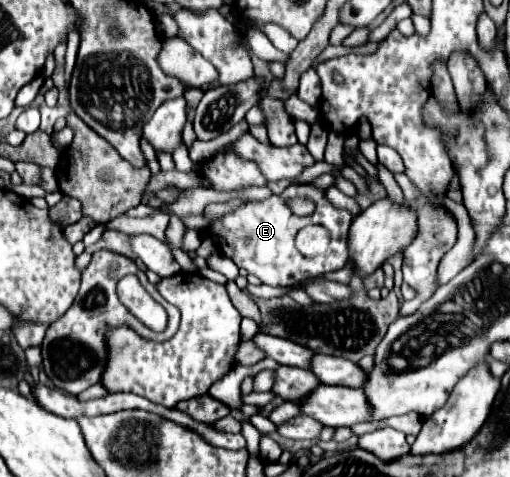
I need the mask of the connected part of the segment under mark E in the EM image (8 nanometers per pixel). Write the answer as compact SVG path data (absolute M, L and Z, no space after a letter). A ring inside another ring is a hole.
M290 185L282 195L272 195L270 199L258 201L258 203L246 203L234 213L226 215L224 219L216 223L208 223L204 215L200 217L188 217L184 219L186 227L196 227L204 229L210 233L218 235L218 251L230 257L240 269L246 269L248 273L256 275L262 283L272 285L272 287L286 287L286 285L298 285L302 279L308 279L310 275L322 277L324 273L338 271L346 265L346 231L350 229L352 223L352 213L344 209L336 209L328 199L326 193L312 187L312 185ZM288 199L310 199L316 209L312 215L298 217L290 211ZM310 223L322 223L330 231L330 245L328 251L320 257L304 257L296 247L294 247L294 237L296 233L310 225Z

